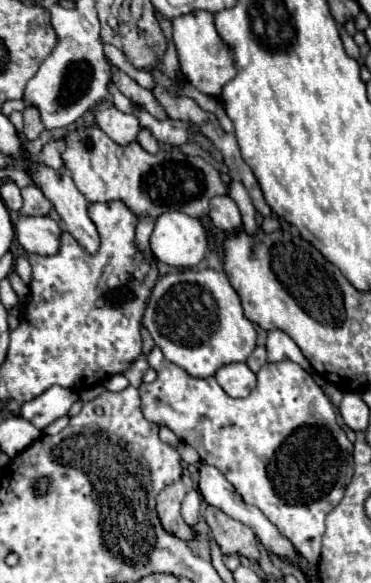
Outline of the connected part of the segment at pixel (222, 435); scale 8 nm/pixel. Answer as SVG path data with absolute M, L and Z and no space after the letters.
M276 362L264 364L256 376L258 384L250 396L236 400L228 398L214 376L194 378L180 366L166 364L152 384L142 384L138 388L142 414L156 426L168 426L180 440L184 438L186 444L196 448L200 460L220 468L246 504L258 506L264 516L294 544L302 558L316 562L320 558L324 518L340 504L352 478L354 446L340 428L332 402L304 368L292 362Z

